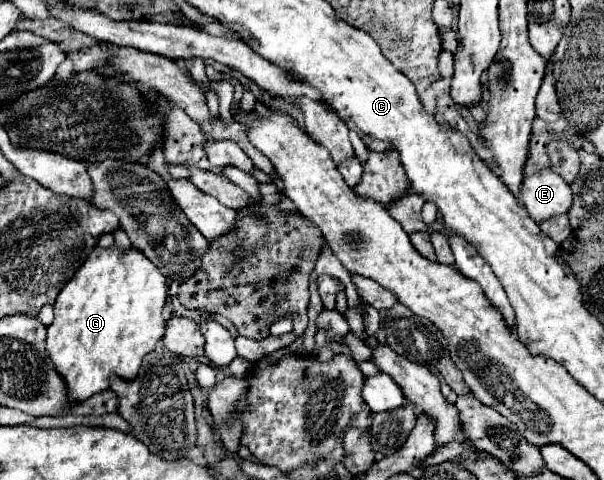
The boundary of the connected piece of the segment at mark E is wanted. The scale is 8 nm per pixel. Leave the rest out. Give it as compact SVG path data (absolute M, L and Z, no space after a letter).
M554 171L526 175L520 193L522 205L536 223L550 219L552 215L568 213L572 205L572 191L568 183L564 183L564 179L560 179Z

